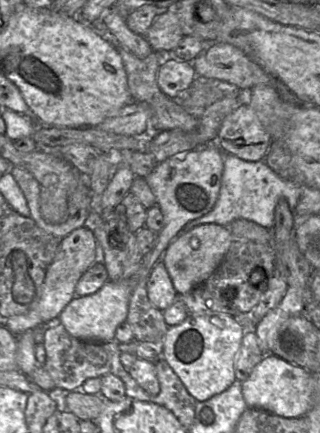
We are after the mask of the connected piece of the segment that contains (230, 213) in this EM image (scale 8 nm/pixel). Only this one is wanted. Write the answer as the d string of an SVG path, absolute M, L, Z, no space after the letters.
M225 154L220 192L214 207L206 215L187 223L181 230L180 235L202 224L213 223L227 227L237 219L249 220L271 230L274 226L276 205L280 199L285 199L288 202L294 216L304 216L296 213L301 188L302 184L296 184L280 177L265 161L250 162L233 154Z

